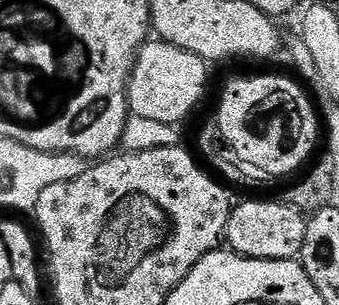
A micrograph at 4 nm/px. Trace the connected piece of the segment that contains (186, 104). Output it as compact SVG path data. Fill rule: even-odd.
M154 38L142 45L138 58L134 61L134 72L130 75L130 110L140 118L149 118L152 122L164 122L175 126L181 125L181 120L186 120L198 108L198 103L206 96L206 83L210 76L206 73L207 61L188 50L180 50L180 46L165 44L160 39Z

